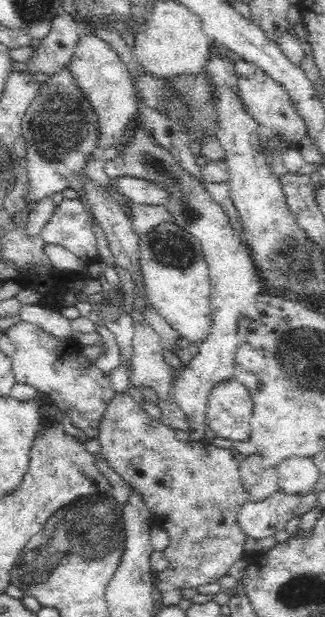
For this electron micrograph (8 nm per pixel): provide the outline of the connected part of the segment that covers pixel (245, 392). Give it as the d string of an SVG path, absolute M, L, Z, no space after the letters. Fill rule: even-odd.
M226 380L215 386L208 395L206 426L221 438L248 442L253 408L249 389L237 380Z

